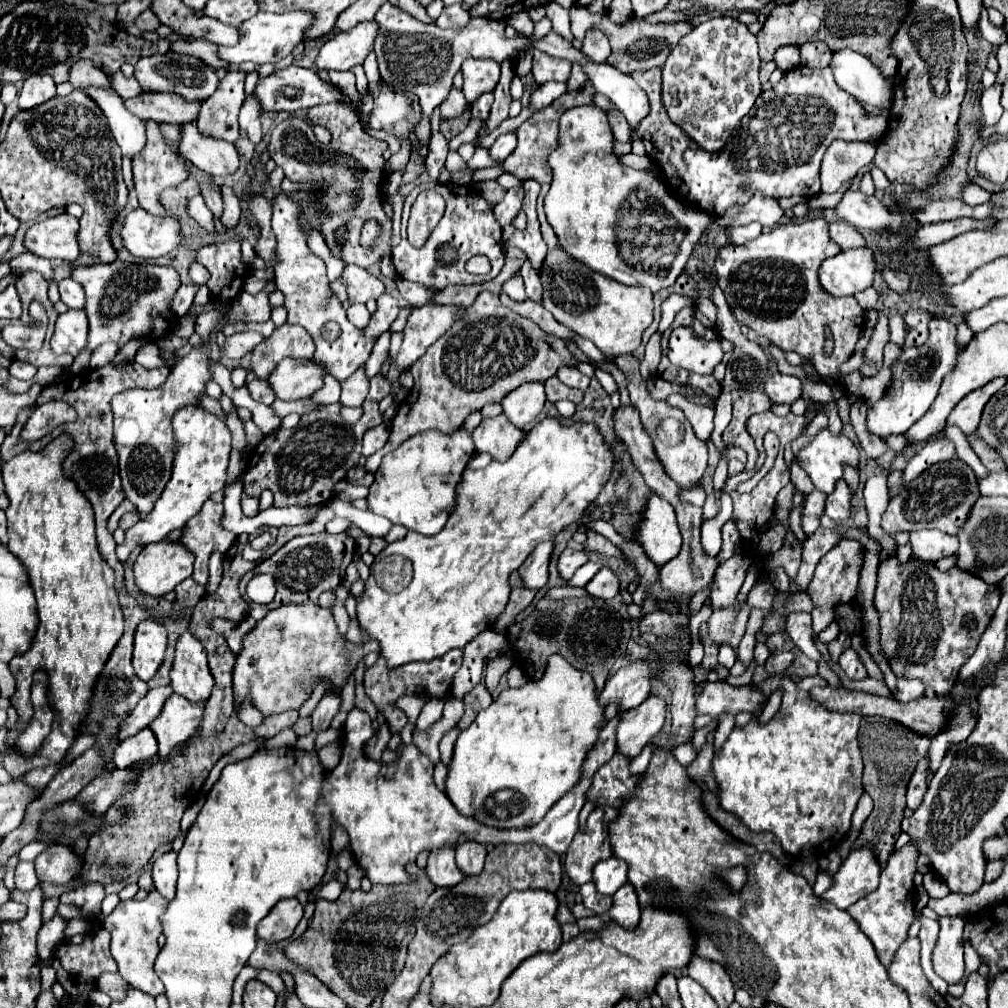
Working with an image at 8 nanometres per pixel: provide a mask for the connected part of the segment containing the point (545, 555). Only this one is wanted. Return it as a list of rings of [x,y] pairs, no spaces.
[[[553,541],[537,545],[537,549],[525,559],[525,563],[519,567],[519,575],[523,579],[523,587],[525,589],[541,589],[547,583],[547,565],[549,565],[549,557],[553,551]]]

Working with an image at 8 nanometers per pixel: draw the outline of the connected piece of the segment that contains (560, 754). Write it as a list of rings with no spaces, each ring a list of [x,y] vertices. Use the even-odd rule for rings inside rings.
[[[551,655],[539,681],[527,681],[523,687],[501,691],[497,701],[483,709],[475,721],[463,733],[459,733],[445,783],[447,797],[463,815],[473,815],[491,827],[531,827],[581,781],[583,763],[589,751],[595,747],[603,723],[605,707],[599,703],[593,677],[571,667],[561,655]],[[499,789],[513,789],[525,797],[525,809],[517,817],[501,821],[485,811],[485,799]]]

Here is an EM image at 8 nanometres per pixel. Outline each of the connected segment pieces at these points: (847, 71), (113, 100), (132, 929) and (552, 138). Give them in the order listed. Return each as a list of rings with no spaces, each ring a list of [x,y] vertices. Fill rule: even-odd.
[[[851,49],[835,51],[829,67],[833,71],[835,83],[853,95],[859,103],[879,109],[891,107],[891,89],[885,77],[861,53]]]
[[[87,89],[89,97],[93,97],[99,107],[103,109],[103,115],[109,121],[111,133],[121,147],[123,155],[131,161],[143,151],[145,147],[145,121],[129,113],[121,101],[121,97],[115,91],[101,91],[101,89]]]
[[[153,891],[151,895],[147,895],[141,901],[121,901],[115,911],[111,915],[107,915],[103,919],[103,927],[111,933],[111,953],[119,965],[119,973],[121,977],[135,989],[151,993],[151,995],[159,995],[163,993],[163,983],[159,981],[159,977],[153,971],[153,963],[155,957],[159,953],[159,935],[163,933],[163,923],[161,923],[161,915],[167,909],[167,901],[163,901],[163,897],[159,897],[157,891]]]
[[[585,83],[579,91],[575,91],[575,93],[565,93],[565,95],[561,95],[559,99],[555,99],[549,107],[545,107],[543,111],[531,115],[531,117],[517,129],[519,145],[517,145],[515,151],[501,163],[503,171],[515,175],[515,177],[521,179],[521,181],[535,179],[535,181],[541,183],[541,185],[543,185],[543,183],[551,183],[551,181],[553,181],[553,169],[549,167],[547,157],[549,157],[551,151],[555,151],[555,149],[559,147],[559,120],[561,113],[563,113],[565,109],[591,103],[593,93],[595,93],[595,89],[591,87],[591,83]]]

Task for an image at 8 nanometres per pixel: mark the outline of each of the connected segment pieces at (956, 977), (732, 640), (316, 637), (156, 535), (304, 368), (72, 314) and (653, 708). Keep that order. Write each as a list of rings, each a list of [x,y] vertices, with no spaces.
[[[941,917],[937,947],[933,949],[933,967],[947,983],[961,983],[965,977],[963,963],[963,927],[961,917]]]
[[[737,603],[733,607],[713,611],[711,619],[707,621],[707,631],[709,631],[711,641],[717,647],[727,643],[737,653],[739,641],[741,641],[741,637],[745,633],[747,615],[749,615],[749,607],[739,607]]]
[[[283,605],[267,613],[267,617],[259,621],[255,629],[243,639],[243,651],[237,655],[235,663],[235,703],[251,697],[253,705],[263,715],[299,709],[301,703],[305,703],[311,695],[311,677],[319,675],[335,689],[341,689],[347,681],[347,675],[355,669],[357,661],[367,653],[379,653],[379,641],[367,641],[361,645],[345,641],[345,637],[337,633],[333,615],[327,609],[319,605]]]
[[[185,405],[173,417],[173,435],[175,435],[175,457],[171,479],[155,503],[155,509],[125,531],[125,545],[117,545],[117,558],[125,563],[129,553],[137,545],[149,545],[165,539],[171,531],[183,529],[183,525],[199,513],[203,503],[211,497],[211,493],[219,493],[225,489],[227,481],[227,465],[231,453],[231,431],[225,421],[199,405]]]
[[[285,357],[267,381],[271,383],[279,399],[297,401],[297,399],[307,399],[315,391],[319,391],[323,387],[325,375],[327,371],[315,359]]]
[[[69,309],[57,317],[55,333],[51,337],[51,349],[55,353],[71,353],[77,357],[79,349],[87,343],[87,315],[85,311]]]
[[[651,695],[639,707],[623,713],[617,725],[617,751],[637,757],[641,749],[663,729],[667,713],[667,701],[659,695]]]

